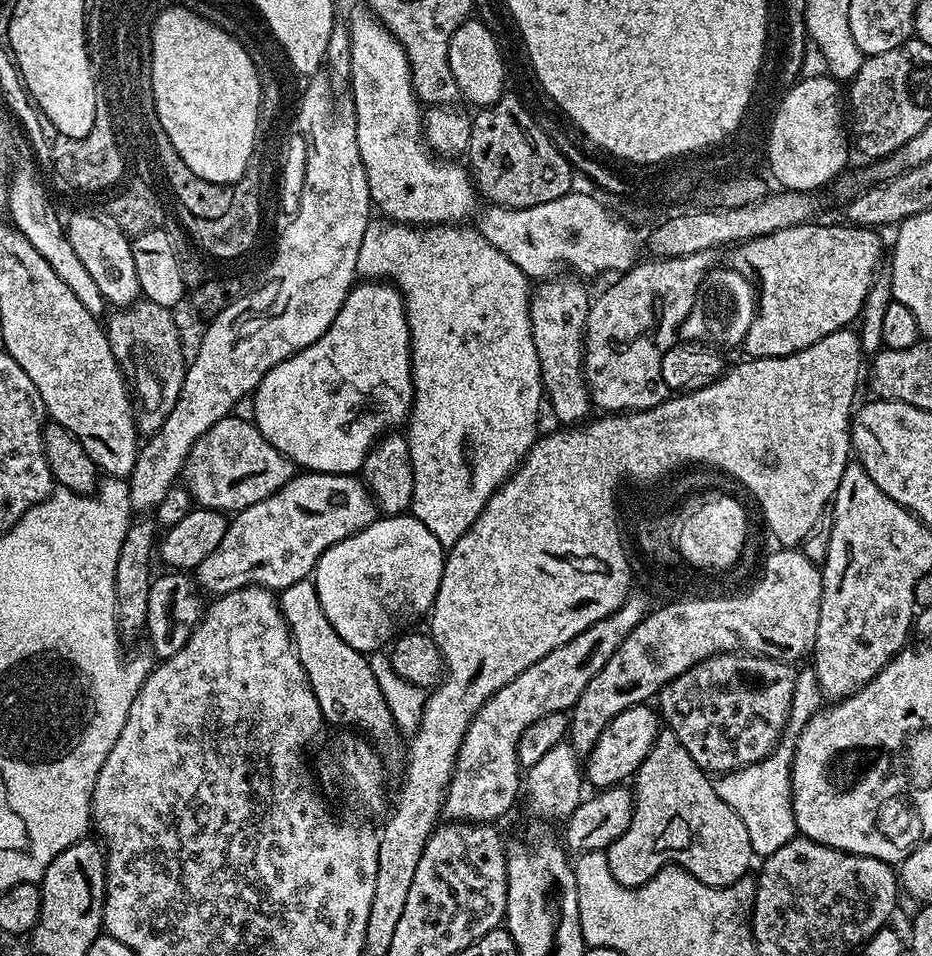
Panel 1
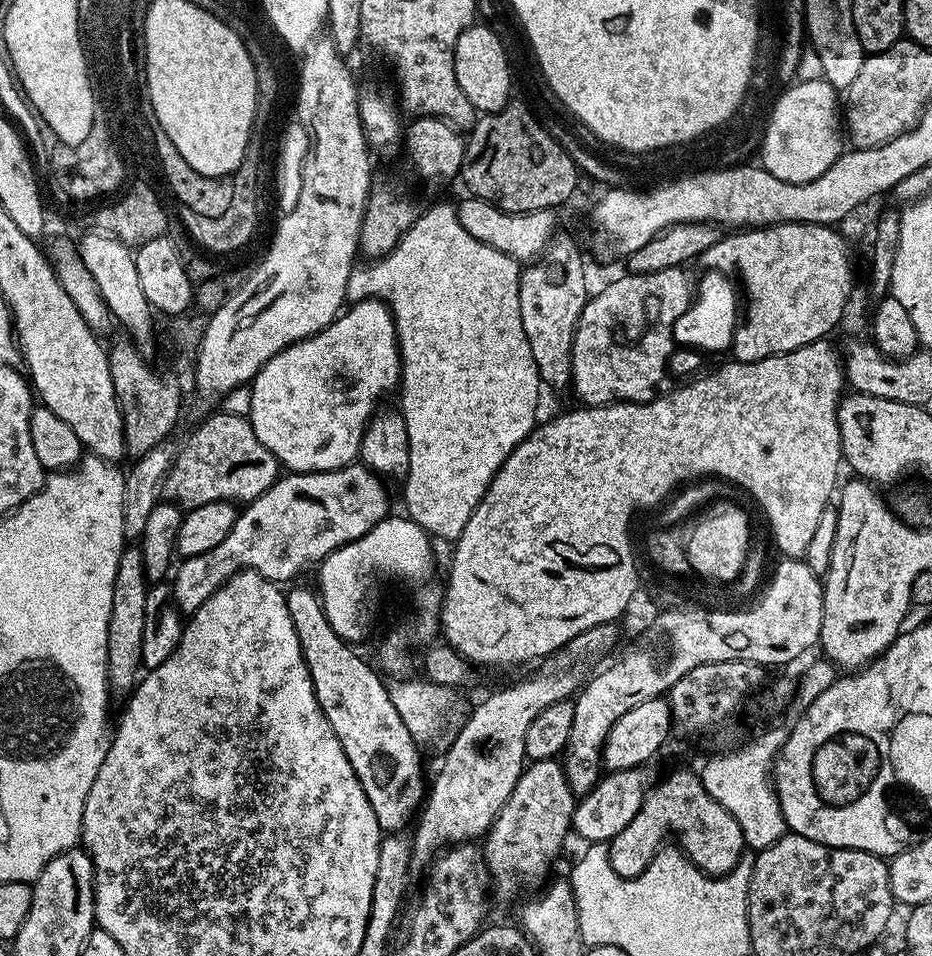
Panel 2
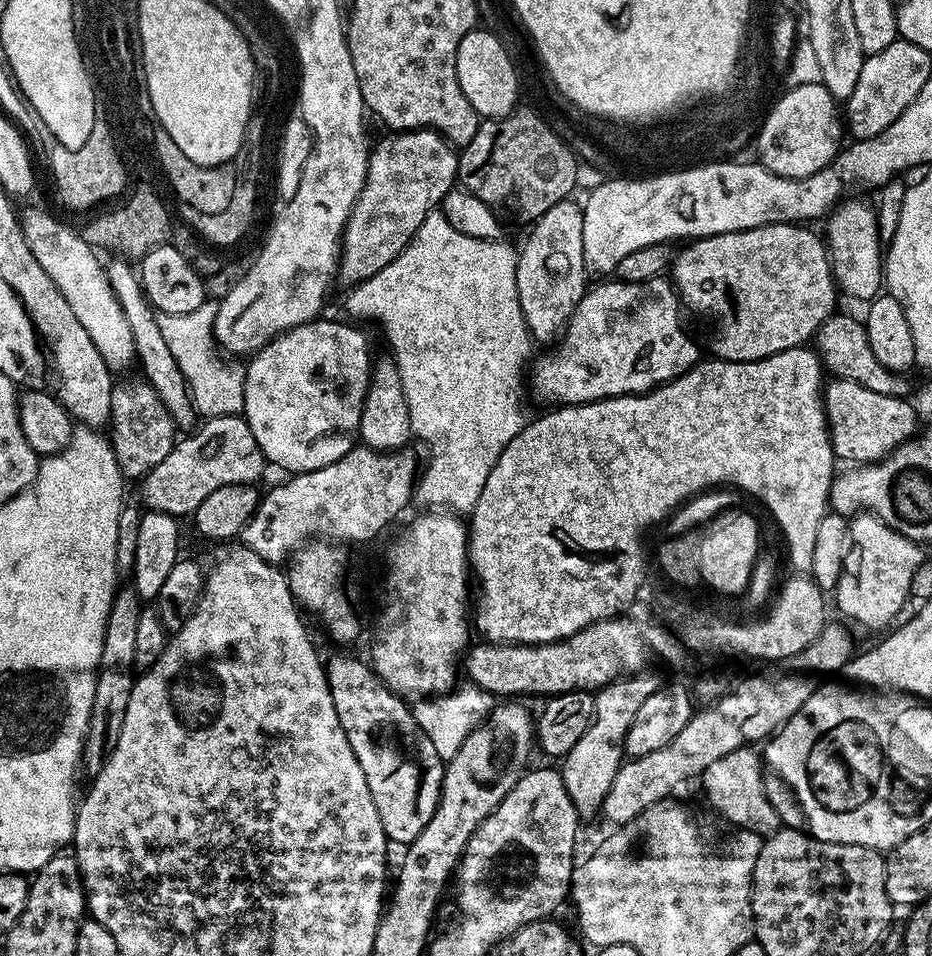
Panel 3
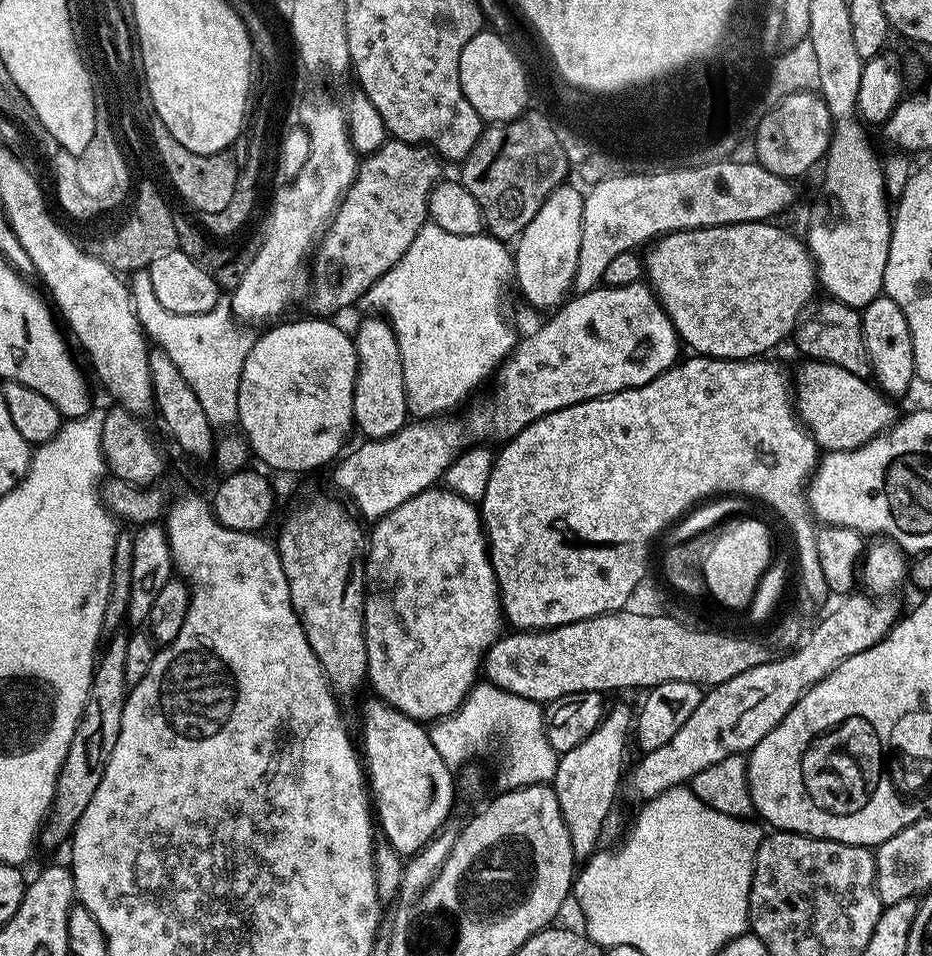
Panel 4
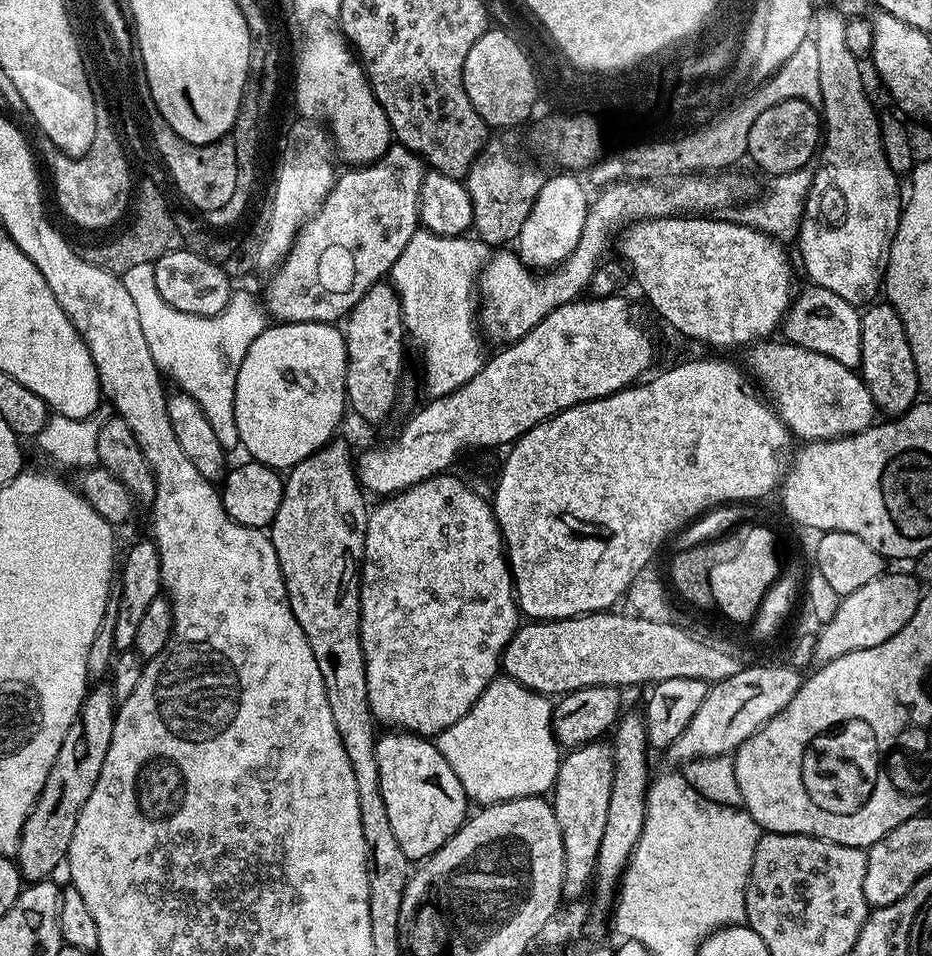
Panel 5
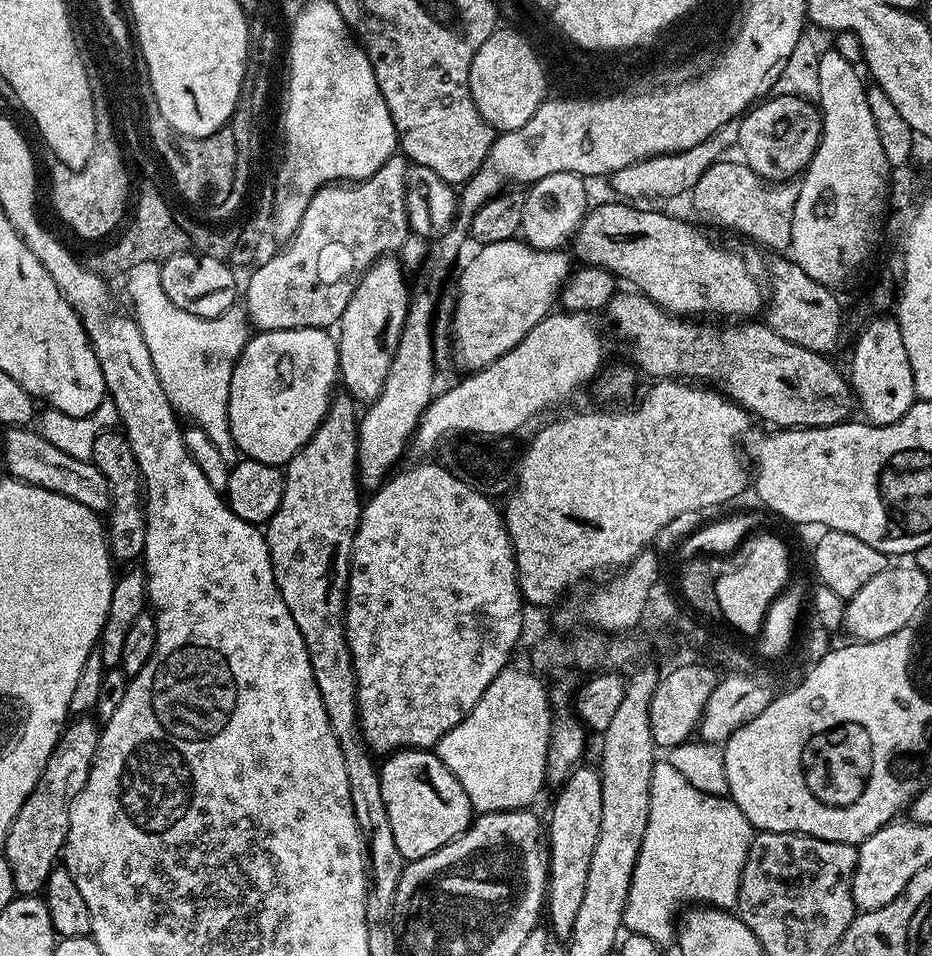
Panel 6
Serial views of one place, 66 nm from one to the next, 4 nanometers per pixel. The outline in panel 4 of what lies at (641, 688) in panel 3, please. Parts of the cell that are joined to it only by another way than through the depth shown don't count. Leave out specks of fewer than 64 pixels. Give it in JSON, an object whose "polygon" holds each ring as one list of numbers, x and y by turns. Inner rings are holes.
{"polygon":[[616,704,607,709,604,713,604,717,602,718,602,722,600,723,597,728,595,728,591,734,582,742,578,742,578,746,574,746,574,750,570,750,569,752,563,753,557,759,556,762,556,776,551,780,551,785,553,788,556,789,556,797,558,798,558,806,562,810,562,818,566,822,566,830,570,830,570,846,572,847,572,855,577,858,587,858,592,855,593,852,597,851,598,845,596,844,600,840,600,835,604,832,604,819,607,818,608,815,612,812,612,803,616,800,616,787,621,787,622,784,622,777,625,775,626,772,626,764,624,768,624,751,627,750,628,744,630,748,630,733,633,731,634,728,634,712,633,709,628,709,624,704]]}

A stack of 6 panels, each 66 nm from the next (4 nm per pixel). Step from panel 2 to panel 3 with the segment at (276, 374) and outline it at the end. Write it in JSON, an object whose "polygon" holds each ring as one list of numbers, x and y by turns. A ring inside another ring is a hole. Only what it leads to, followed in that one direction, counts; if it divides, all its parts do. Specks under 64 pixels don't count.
{"polygon":[[324,319,299,324,275,336,247,361,244,368,244,420,250,426,254,442,258,442,265,461,285,468,288,474,330,466,330,462,338,462,338,458,345,456,358,440,360,415,368,393,368,379,372,376,374,355,368,349,367,334,360,329,363,327,352,322,339,324,336,320]]}

